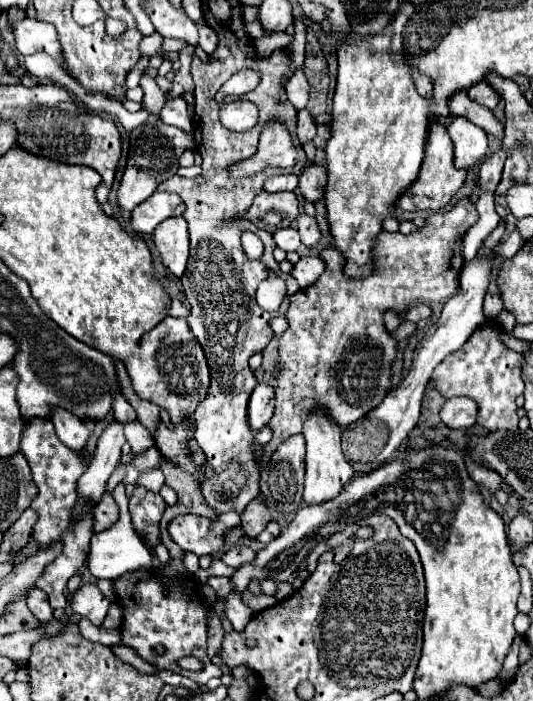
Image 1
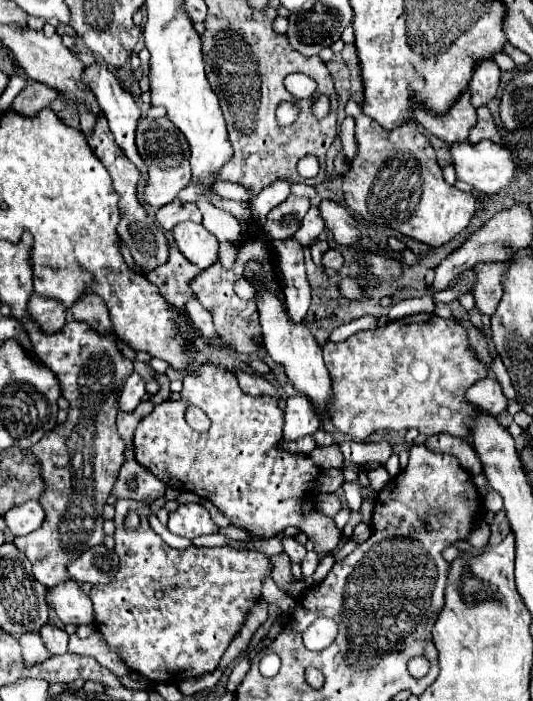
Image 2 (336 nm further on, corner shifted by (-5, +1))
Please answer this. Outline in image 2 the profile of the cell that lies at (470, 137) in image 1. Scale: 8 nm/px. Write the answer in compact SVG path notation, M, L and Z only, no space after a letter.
M466 90L462 98L454 104L454 110L442 118L434 118L426 114L420 106L416 106L416 122L430 134L434 134L444 144L460 144L468 140L472 126L476 126L476 108L470 104L470 92Z

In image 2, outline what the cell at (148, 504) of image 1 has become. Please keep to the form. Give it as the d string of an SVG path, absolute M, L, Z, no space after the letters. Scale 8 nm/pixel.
M136 460L124 462L118 474L118 484L114 484L112 494L116 498L130 498L152 504L156 498L162 498L166 484L158 480L150 470L140 466Z

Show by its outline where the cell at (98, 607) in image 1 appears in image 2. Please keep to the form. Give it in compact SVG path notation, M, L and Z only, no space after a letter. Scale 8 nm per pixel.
M62 582L62 586L50 588L50 606L56 610L64 624L92 624L94 608L90 596L78 582Z

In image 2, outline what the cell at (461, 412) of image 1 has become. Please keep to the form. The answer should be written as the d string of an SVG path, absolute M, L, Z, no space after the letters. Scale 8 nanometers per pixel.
M484 378L470 386L464 394L466 402L470 402L478 412L498 416L506 408L506 396L502 394L502 388L496 380Z

